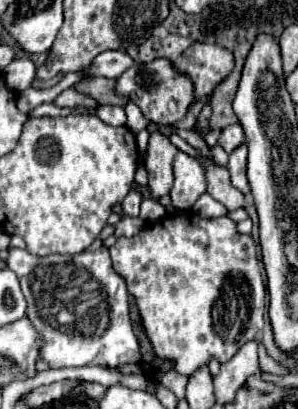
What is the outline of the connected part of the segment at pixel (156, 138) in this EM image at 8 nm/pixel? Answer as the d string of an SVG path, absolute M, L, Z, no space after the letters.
M152 132L148 140L148 152L146 152L146 170L148 170L148 188L152 190L154 198L166 196L172 188L172 160L178 148L170 144L166 136L160 132Z

